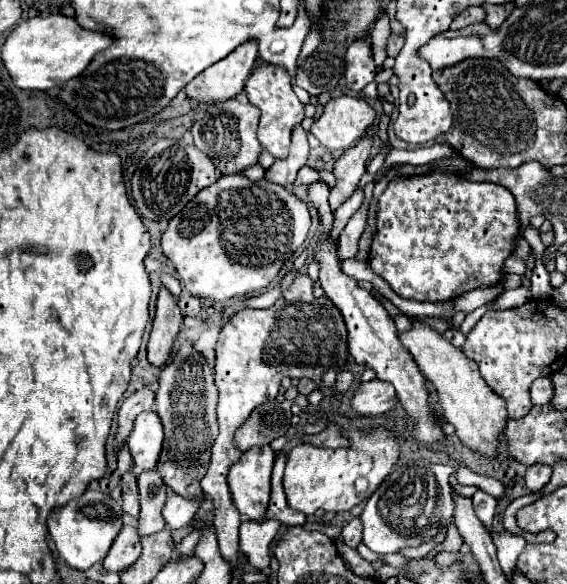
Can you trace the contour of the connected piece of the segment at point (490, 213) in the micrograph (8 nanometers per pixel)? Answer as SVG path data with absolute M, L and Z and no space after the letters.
M433 172L433 174L427 174L427 176L395 178L395 180L389 182L389 186L385 188L385 192L379 198L377 234L375 234L373 244L371 244L369 266L373 268L375 274L379 274L381 278L385 278L389 282L389 286L393 288L393 292L397 292L401 298L409 298L409 300L417 300L417 302L449 302L449 300L455 300L455 298L463 296L469 290L499 284L501 278L503 278L503 264L505 264L505 260L515 250L515 238L517 238L517 234L519 234L519 222L517 222L515 198L511 196L511 192L507 192L507 188L503 188L499 184L471 182L471 180L465 180L465 178L461 178L457 174L451 174L451 172Z

